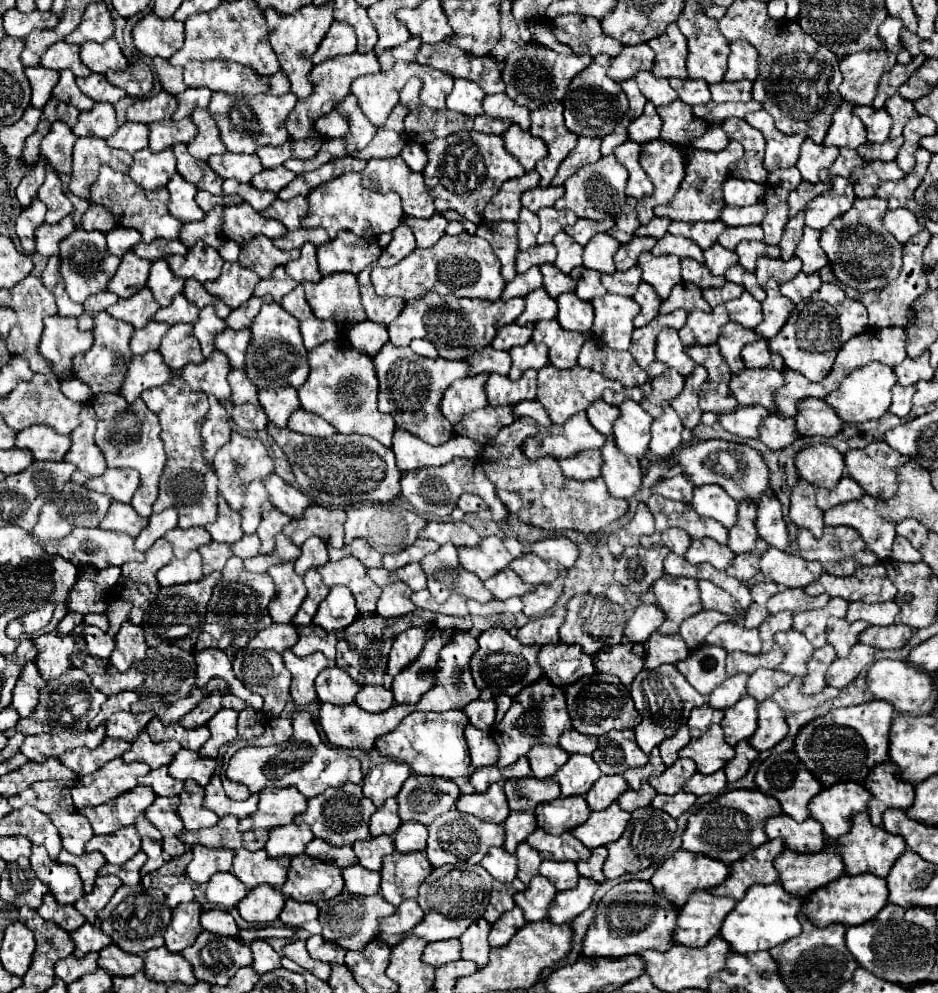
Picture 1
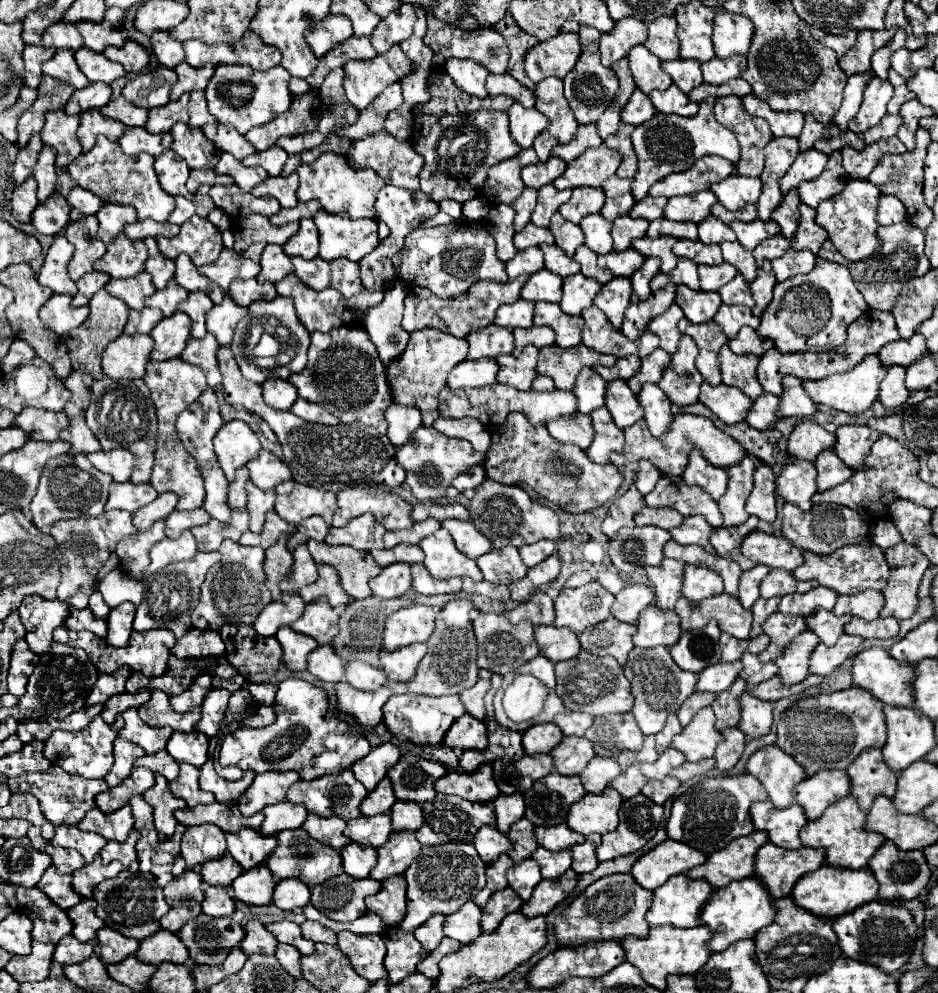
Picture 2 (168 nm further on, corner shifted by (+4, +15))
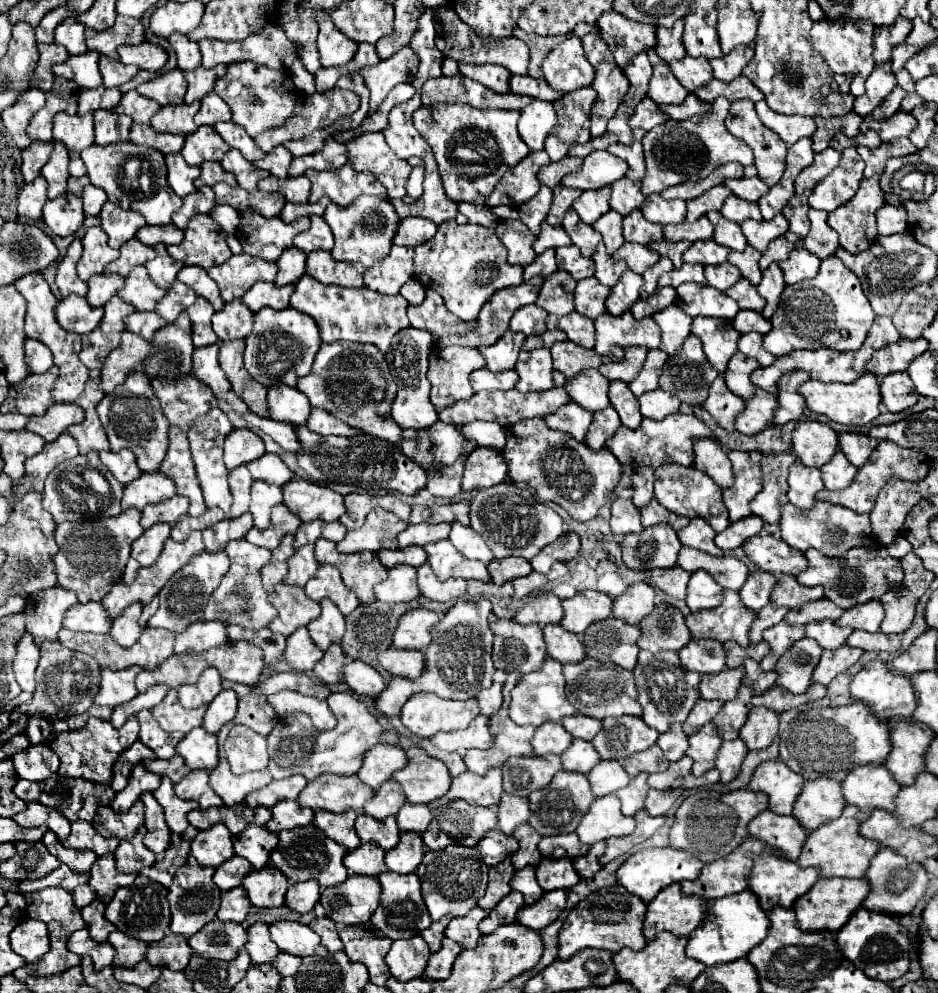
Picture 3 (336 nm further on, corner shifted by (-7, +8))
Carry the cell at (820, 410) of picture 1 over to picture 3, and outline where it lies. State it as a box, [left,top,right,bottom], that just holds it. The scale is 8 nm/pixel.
[775,371,809,425]

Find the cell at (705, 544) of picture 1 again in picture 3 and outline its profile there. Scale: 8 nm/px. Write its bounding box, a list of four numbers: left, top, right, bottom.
[677,519,723,557]

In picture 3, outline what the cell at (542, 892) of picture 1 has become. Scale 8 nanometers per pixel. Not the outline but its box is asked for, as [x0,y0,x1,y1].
[511,865,543,905]

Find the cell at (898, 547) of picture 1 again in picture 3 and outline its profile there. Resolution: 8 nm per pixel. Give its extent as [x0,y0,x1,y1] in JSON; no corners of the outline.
[887,535,911,559]

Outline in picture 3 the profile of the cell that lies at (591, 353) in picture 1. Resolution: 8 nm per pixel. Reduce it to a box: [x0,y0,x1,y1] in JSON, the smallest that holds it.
[595,311,661,355]

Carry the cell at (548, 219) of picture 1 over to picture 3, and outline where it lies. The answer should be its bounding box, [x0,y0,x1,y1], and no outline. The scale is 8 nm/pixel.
[547,185,581,227]

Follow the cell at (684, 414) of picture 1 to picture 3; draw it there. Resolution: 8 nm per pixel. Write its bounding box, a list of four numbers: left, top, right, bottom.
[659,335,719,405]

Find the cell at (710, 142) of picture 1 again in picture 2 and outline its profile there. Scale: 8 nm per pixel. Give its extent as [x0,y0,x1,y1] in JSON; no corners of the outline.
[632,96,740,200]

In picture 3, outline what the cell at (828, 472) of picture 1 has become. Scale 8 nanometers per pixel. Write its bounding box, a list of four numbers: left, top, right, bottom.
[793,421,839,467]

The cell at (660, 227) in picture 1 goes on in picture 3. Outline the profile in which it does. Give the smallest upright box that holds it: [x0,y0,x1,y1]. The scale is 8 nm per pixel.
[641,195,685,225]

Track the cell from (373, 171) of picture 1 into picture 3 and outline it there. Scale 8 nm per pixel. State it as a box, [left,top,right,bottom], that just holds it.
[347,133,411,197]

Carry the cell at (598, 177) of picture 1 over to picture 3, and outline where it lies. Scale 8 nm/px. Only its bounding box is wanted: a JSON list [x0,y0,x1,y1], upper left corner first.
[563,151,627,189]

